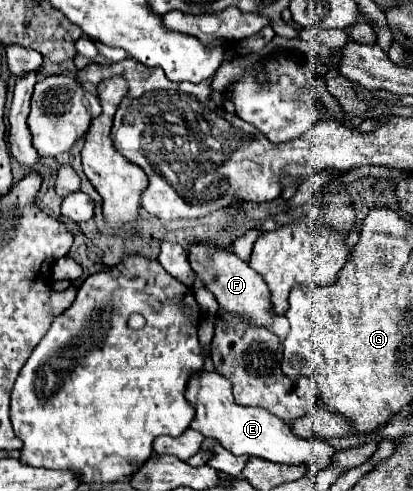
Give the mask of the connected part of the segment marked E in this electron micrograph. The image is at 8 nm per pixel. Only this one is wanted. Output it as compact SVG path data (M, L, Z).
M203 371L201 375L193 377L187 389L187 399L193 403L197 411L191 429L199 431L205 437L215 439L233 455L249 455L249 457L259 457L283 465L305 465L313 471L321 471L333 463L335 449L325 439L321 437L303 439L295 435L285 421L277 419L269 411L237 405L233 401L231 383L223 375Z

